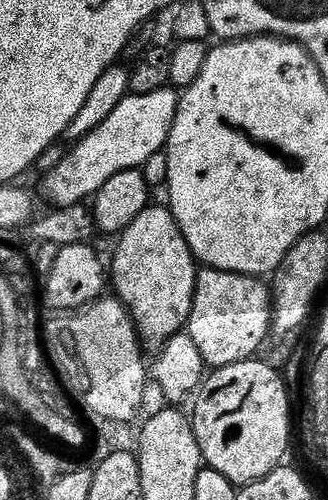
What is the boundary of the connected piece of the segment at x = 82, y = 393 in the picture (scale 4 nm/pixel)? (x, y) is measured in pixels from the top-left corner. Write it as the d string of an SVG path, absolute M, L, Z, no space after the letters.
M102 297L95 303L82 307L80 311L66 314L58 323L49 327L45 335L45 347L49 350L49 359L57 370L59 378L65 382L65 387L86 407L94 411L94 416L110 419L116 423L132 424L141 402L145 399L145 359L141 356L143 344L134 328L133 316L125 304L116 297Z

